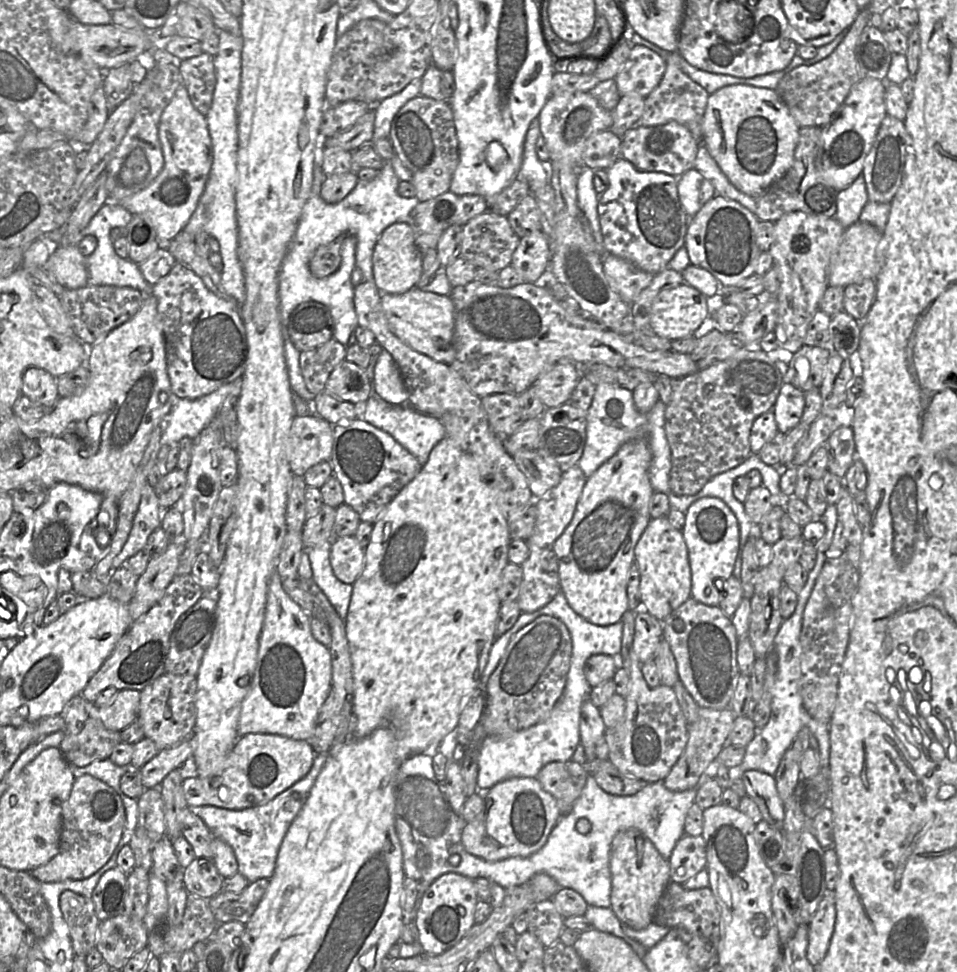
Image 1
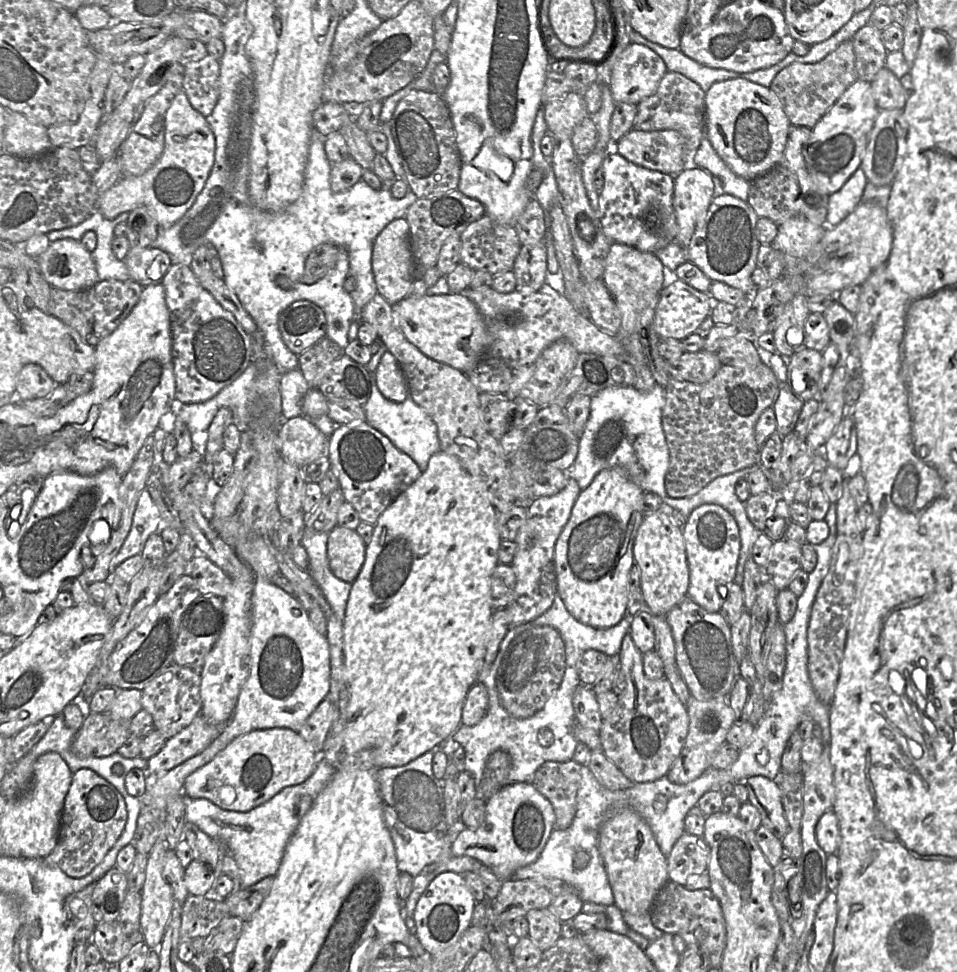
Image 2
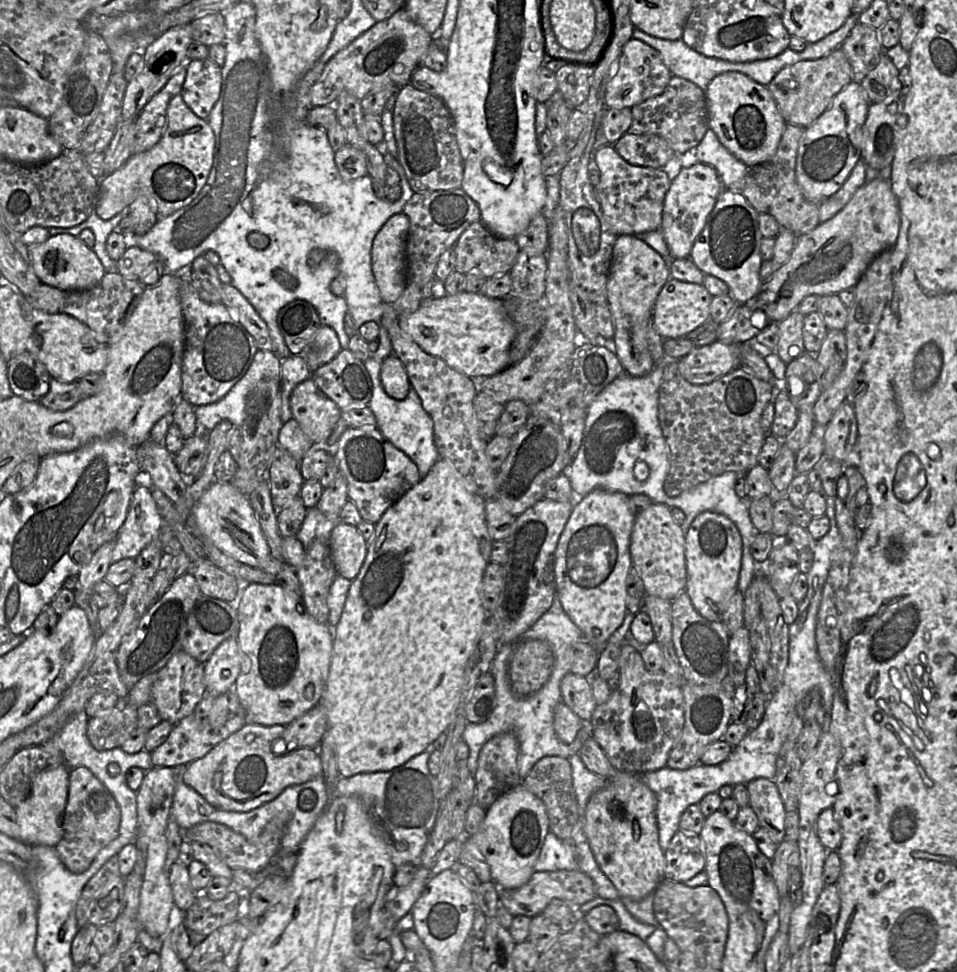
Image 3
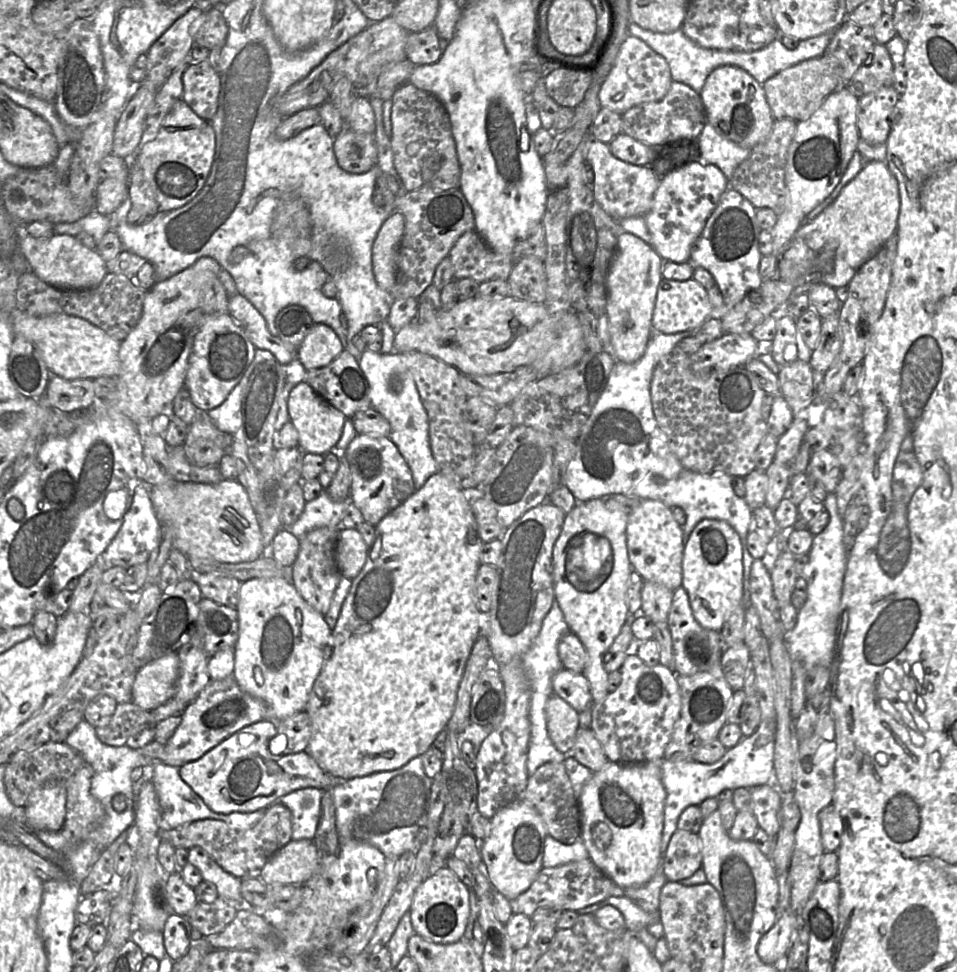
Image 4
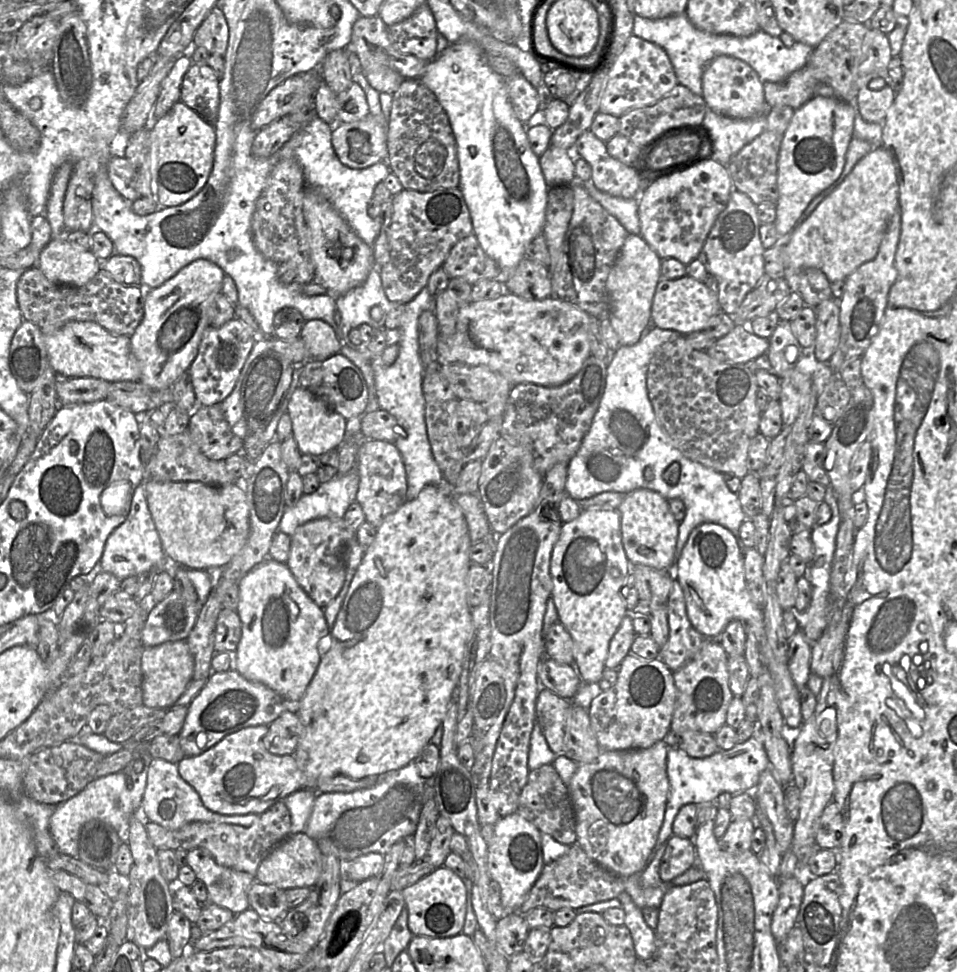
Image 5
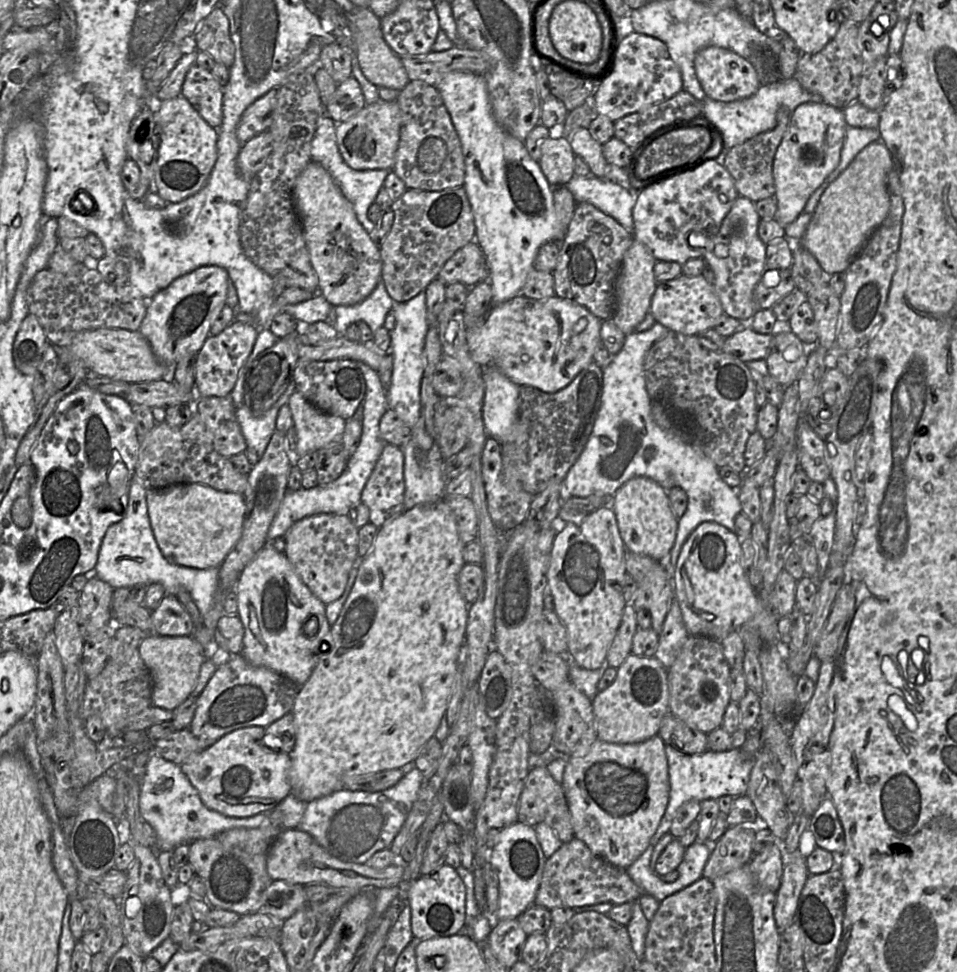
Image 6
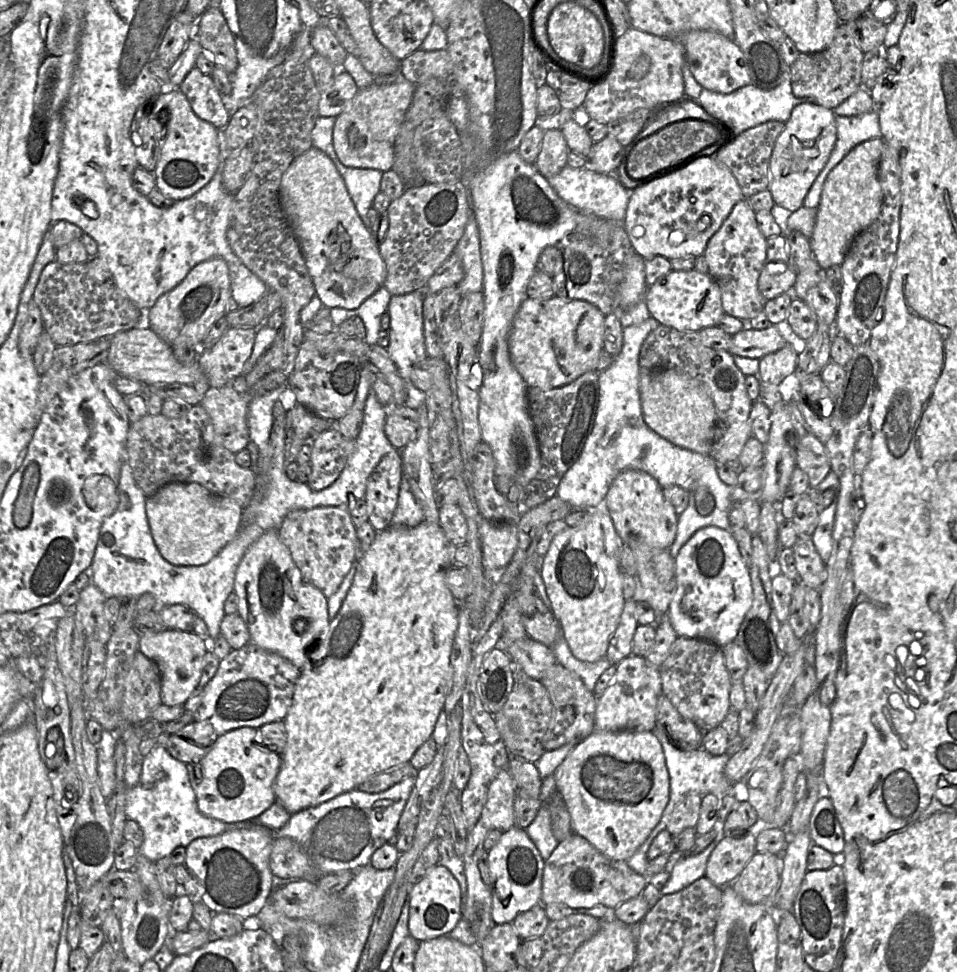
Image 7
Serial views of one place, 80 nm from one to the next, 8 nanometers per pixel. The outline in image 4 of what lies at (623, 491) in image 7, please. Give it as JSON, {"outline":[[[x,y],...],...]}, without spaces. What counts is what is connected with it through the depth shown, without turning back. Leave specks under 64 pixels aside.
{"outline":[[[641,500],[628,516],[626,542],[632,569],[644,581],[664,585],[673,592],[682,585],[683,528],[673,517],[670,507],[657,500]]]}

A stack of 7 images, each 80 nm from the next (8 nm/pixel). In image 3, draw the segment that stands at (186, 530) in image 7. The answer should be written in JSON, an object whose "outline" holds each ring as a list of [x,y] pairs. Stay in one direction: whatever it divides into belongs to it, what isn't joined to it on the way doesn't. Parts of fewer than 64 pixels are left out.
{"outline":[[[214,481],[193,507],[194,525],[219,550],[253,568],[263,568],[272,559],[248,496],[230,482]]]}

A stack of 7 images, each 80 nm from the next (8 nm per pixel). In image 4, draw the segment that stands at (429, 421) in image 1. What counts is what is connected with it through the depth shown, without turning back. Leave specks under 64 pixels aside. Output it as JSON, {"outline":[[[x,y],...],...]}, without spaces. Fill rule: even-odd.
{"outline":[[[366,349],[359,360],[359,366],[368,381],[371,407],[381,413],[389,422],[388,437],[409,466],[415,489],[420,489],[427,479],[440,469],[430,447],[428,416],[413,375],[407,366],[406,355],[399,352],[383,354]],[[395,374],[400,376],[403,383],[402,391],[398,394],[394,393],[389,386],[389,379]]]}

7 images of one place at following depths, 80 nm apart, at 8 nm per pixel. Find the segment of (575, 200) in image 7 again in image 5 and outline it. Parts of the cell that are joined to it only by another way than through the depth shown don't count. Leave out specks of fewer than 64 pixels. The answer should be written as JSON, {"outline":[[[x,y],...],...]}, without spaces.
{"outline":[[[591,181],[582,182],[589,195],[614,216],[631,235],[640,235],[638,198],[621,198],[598,190]]]}

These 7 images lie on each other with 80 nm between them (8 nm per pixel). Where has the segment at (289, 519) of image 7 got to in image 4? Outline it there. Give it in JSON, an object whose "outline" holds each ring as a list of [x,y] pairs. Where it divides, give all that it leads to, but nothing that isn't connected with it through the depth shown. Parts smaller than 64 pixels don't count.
{"outline":[[[318,527],[299,539],[299,551],[290,569],[290,581],[301,597],[317,612],[325,615],[330,607],[341,574],[335,558],[339,528]]]}

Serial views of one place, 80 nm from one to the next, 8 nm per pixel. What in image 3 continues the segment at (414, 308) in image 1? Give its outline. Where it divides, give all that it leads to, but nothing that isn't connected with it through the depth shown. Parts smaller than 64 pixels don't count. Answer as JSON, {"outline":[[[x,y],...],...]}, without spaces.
{"outline":[[[467,291],[442,298],[431,297],[422,299],[415,312],[398,315],[398,319],[401,329],[422,350],[468,377],[489,377],[511,366],[509,351],[516,326],[502,299]]]}

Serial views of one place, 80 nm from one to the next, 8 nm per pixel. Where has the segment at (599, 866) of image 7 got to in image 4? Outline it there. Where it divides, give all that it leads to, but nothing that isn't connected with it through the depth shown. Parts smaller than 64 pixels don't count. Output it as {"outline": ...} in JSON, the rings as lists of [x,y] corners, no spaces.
{"outline":[[[584,859],[556,867],[542,868],[528,890],[509,903],[514,914],[524,914],[528,917],[542,907],[578,911],[611,897],[613,884],[615,883],[599,870],[591,859]]]}

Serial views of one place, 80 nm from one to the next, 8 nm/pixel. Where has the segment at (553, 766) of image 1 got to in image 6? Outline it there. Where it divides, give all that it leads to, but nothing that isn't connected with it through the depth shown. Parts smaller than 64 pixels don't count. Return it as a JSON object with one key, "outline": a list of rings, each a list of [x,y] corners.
{"outline":[[[546,766],[531,769],[525,780],[518,803],[518,821],[535,827],[539,823],[550,826],[562,843],[575,838],[572,817],[564,789],[550,774]]]}

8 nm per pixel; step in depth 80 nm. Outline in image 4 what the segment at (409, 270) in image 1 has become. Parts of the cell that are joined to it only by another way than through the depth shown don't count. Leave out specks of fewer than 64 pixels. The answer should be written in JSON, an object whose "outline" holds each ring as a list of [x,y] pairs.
{"outline":[[[393,211],[380,227],[372,246],[372,267],[380,288],[390,293],[397,278],[397,254],[405,229],[405,217]]]}

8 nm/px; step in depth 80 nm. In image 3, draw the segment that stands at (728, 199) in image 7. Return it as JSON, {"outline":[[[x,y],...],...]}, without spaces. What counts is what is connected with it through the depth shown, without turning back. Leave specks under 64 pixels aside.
{"outline":[[[688,160],[688,165],[682,166],[671,173],[671,184],[665,195],[660,231],[669,248],[671,259],[688,258],[693,243],[704,229],[707,218],[713,210],[717,198],[724,190],[718,172],[712,166],[698,161]]]}

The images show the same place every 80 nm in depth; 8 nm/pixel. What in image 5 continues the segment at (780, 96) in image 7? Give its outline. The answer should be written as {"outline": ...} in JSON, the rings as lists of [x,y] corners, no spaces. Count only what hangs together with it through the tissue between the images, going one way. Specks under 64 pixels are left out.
{"outline":[[[707,108],[702,126],[712,144],[710,158],[727,166],[736,153],[764,131],[766,124],[766,115],[751,119],[734,119]]]}

